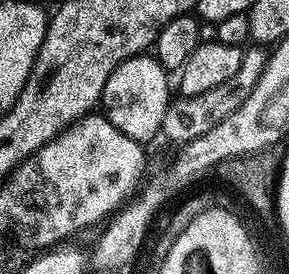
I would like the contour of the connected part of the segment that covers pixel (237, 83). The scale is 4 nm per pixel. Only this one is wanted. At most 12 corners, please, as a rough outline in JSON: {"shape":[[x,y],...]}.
{"shape":[[263,49],[244,50],[230,80],[176,96],[160,134],[198,140],[250,96],[262,76]]}

